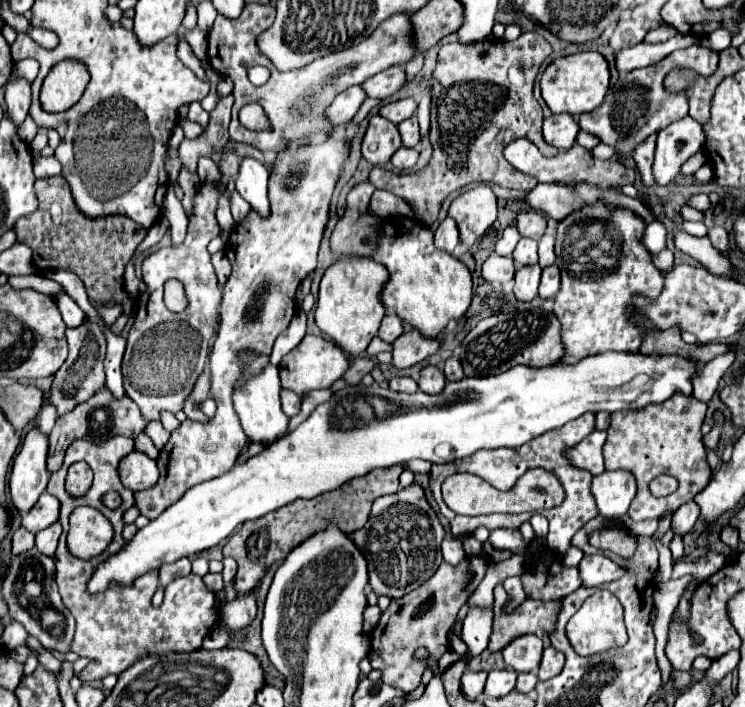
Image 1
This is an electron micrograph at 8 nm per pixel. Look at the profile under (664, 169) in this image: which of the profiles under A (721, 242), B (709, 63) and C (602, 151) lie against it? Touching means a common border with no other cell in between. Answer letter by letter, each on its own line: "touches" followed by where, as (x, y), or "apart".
A: apart
B: touches (672, 122)
C: apart

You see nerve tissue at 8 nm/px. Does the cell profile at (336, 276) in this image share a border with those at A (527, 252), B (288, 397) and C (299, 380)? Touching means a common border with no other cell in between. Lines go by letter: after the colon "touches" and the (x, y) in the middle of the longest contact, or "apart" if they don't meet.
A: apart
B: apart
C: touches (338, 346)

